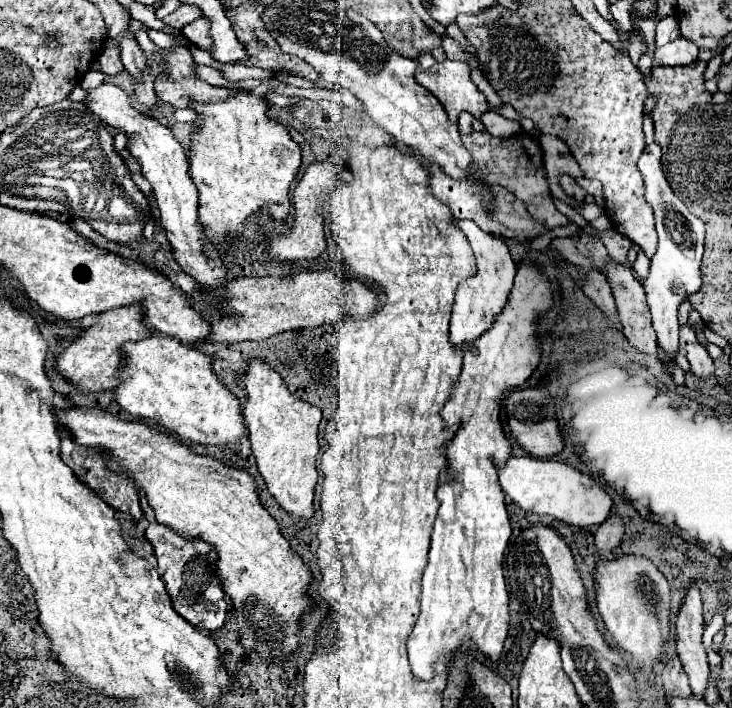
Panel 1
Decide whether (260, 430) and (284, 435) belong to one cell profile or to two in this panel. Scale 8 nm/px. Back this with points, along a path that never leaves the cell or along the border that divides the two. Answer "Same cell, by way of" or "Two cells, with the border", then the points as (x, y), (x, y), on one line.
Same cell, by way of (272, 437)

